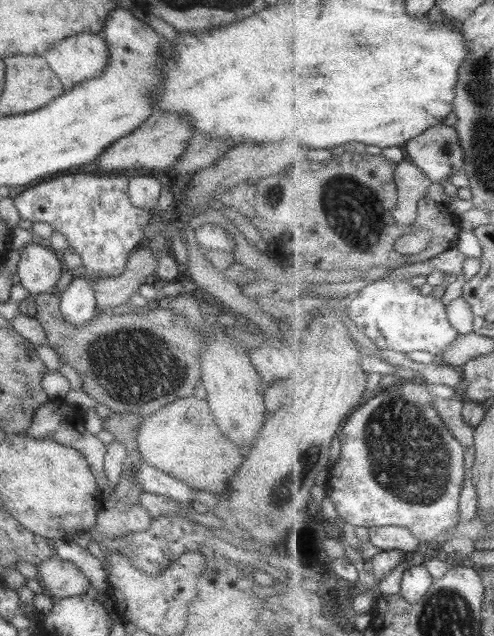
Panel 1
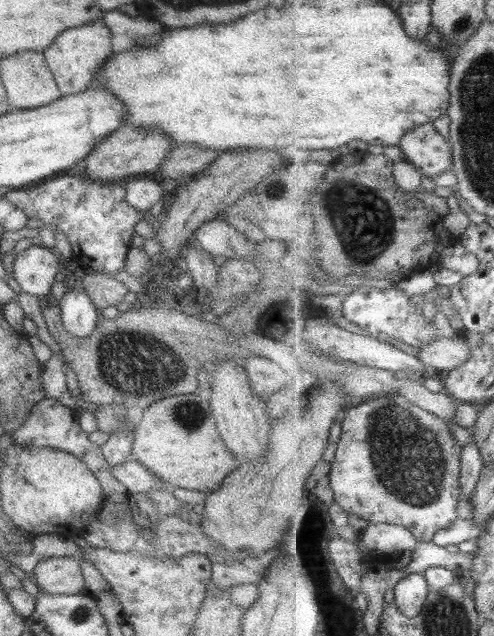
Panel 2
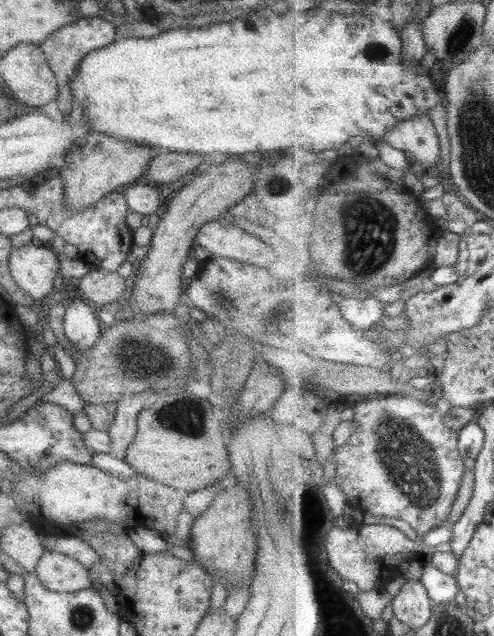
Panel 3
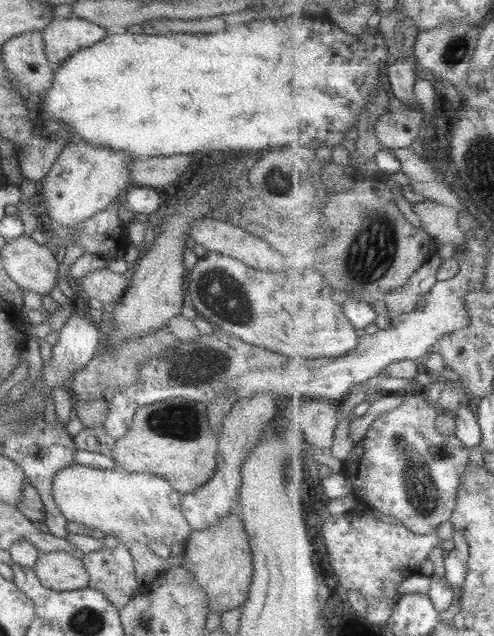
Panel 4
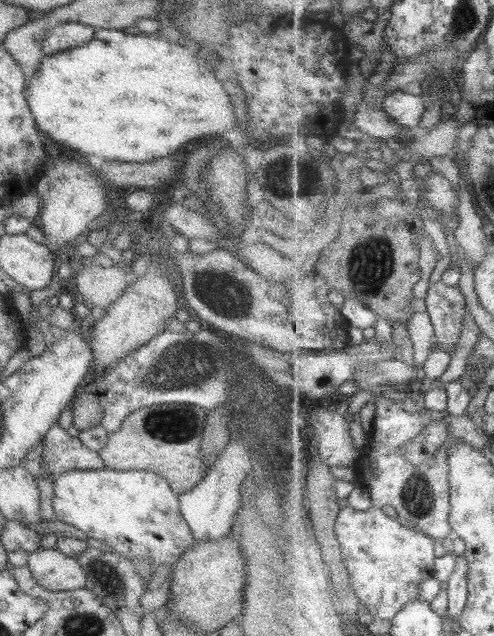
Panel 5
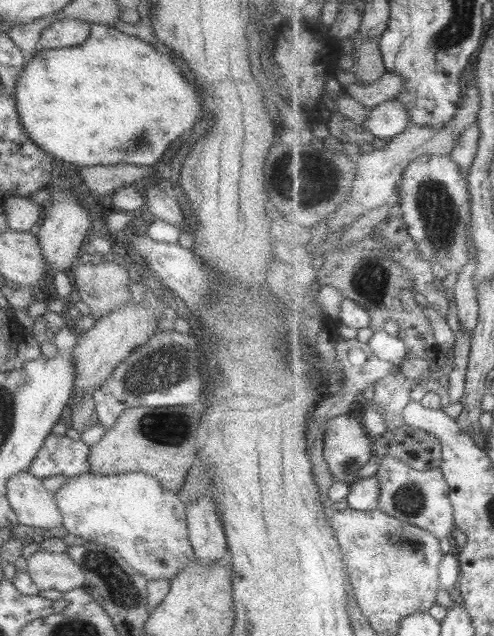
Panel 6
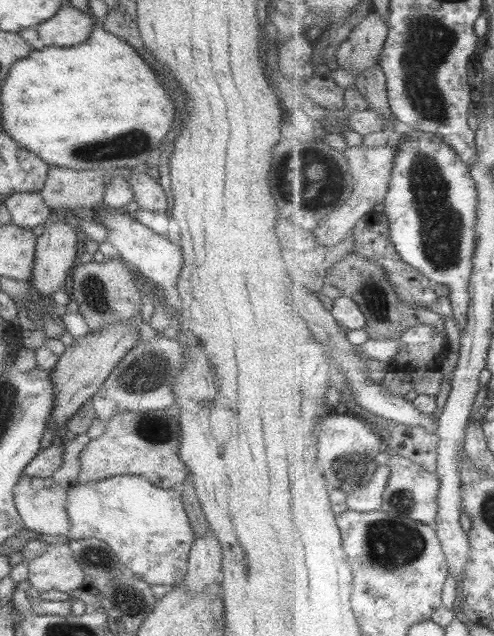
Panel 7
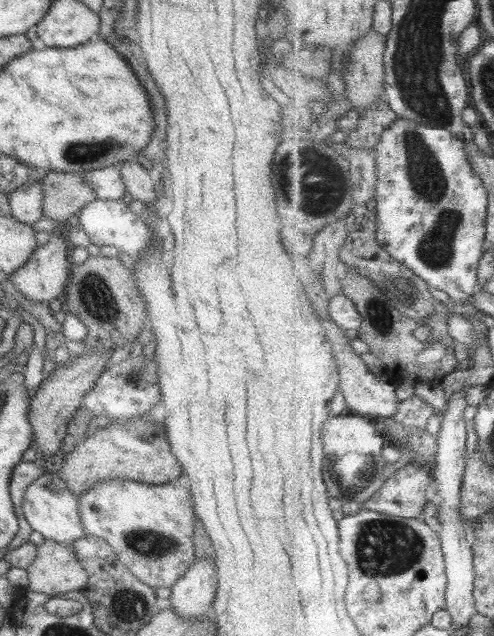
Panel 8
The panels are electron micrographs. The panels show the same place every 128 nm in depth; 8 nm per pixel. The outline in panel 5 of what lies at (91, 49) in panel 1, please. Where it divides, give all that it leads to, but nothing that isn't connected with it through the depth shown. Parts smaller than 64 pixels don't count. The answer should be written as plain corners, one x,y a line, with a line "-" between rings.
64,22
48,30
43,37
42,52
44,55
70,49
93,38
95,28
79,22

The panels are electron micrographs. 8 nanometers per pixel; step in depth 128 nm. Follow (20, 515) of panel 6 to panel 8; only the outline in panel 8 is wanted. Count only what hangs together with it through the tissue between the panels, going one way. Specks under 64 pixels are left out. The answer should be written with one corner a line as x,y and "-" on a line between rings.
41,473
23,493
21,510
32,531
37,531
44,539
71,546
73,541
86,534
81,524
78,500
67,490
59,474

